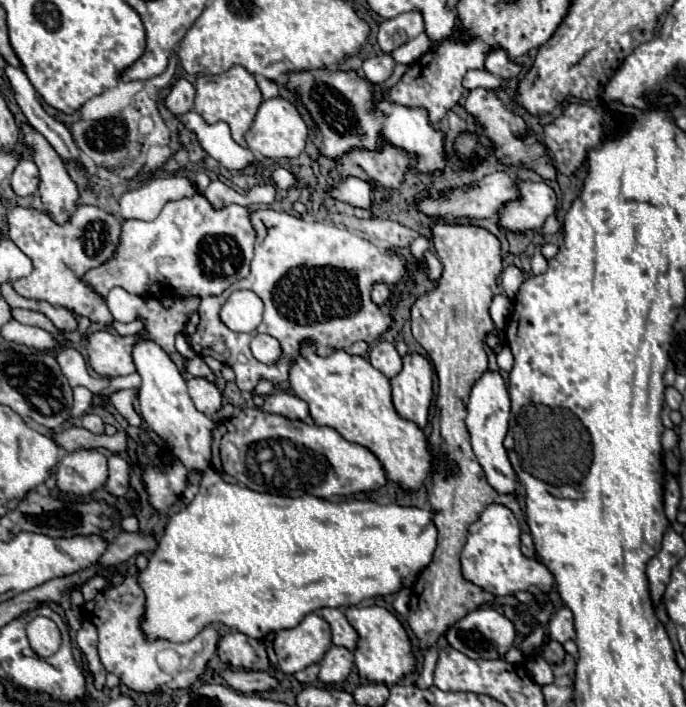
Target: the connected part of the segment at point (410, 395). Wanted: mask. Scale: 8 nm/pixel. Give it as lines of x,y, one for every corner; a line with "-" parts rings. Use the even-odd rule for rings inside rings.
408,353
402,371
390,379
390,385
396,413
424,429
432,401
432,365
422,355

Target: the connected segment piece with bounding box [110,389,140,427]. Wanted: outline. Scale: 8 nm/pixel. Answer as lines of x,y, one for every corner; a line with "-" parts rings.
116,391
116,393
112,393
112,397
110,397
110,401
112,401
112,405
122,413
122,417
132,425
132,427
138,427
140,423
134,423
136,421
136,413
134,413
134,407
132,407
132,401
134,401
134,397
136,397
136,391

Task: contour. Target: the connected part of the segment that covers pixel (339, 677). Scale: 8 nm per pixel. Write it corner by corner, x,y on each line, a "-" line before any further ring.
330,647
324,659
320,661
320,673
318,679
326,685
330,683
342,683
348,673
352,671
354,665
354,655
346,647

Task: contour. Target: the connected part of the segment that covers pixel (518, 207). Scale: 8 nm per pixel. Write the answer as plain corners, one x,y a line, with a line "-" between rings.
518,181
518,191
520,197
514,199
512,203
506,203
500,211
498,211
498,225
512,231
512,233
524,233
524,231
538,231
548,215
554,215
556,211
556,193
550,185
546,185
544,181
540,183
532,183
532,181

